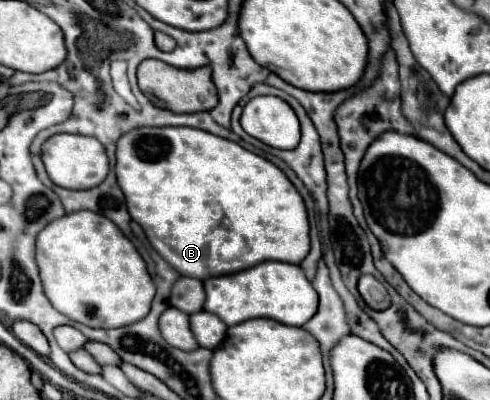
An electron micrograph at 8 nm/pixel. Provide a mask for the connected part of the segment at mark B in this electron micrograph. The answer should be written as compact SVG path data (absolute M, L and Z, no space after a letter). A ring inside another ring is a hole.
M135 128L117 142L115 176L131 218L181 276L205 280L265 260L299 264L309 252L303 198L269 160L199 128Z

